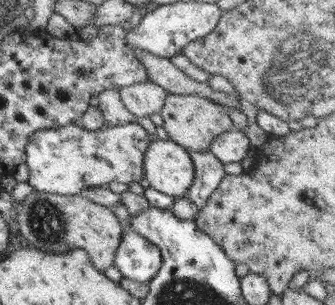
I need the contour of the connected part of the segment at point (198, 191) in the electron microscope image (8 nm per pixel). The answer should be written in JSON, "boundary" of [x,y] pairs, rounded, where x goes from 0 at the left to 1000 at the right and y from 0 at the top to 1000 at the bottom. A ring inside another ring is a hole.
{"boundary":[[[624,489],[606,498],[555,492],[576,534],[582,567],[573,600],[558,620],[555,646],[585,672],[594,695],[594,685],[603,685],[630,626],[657,600],[657,590],[675,567],[666,534],[651,528]]]}

